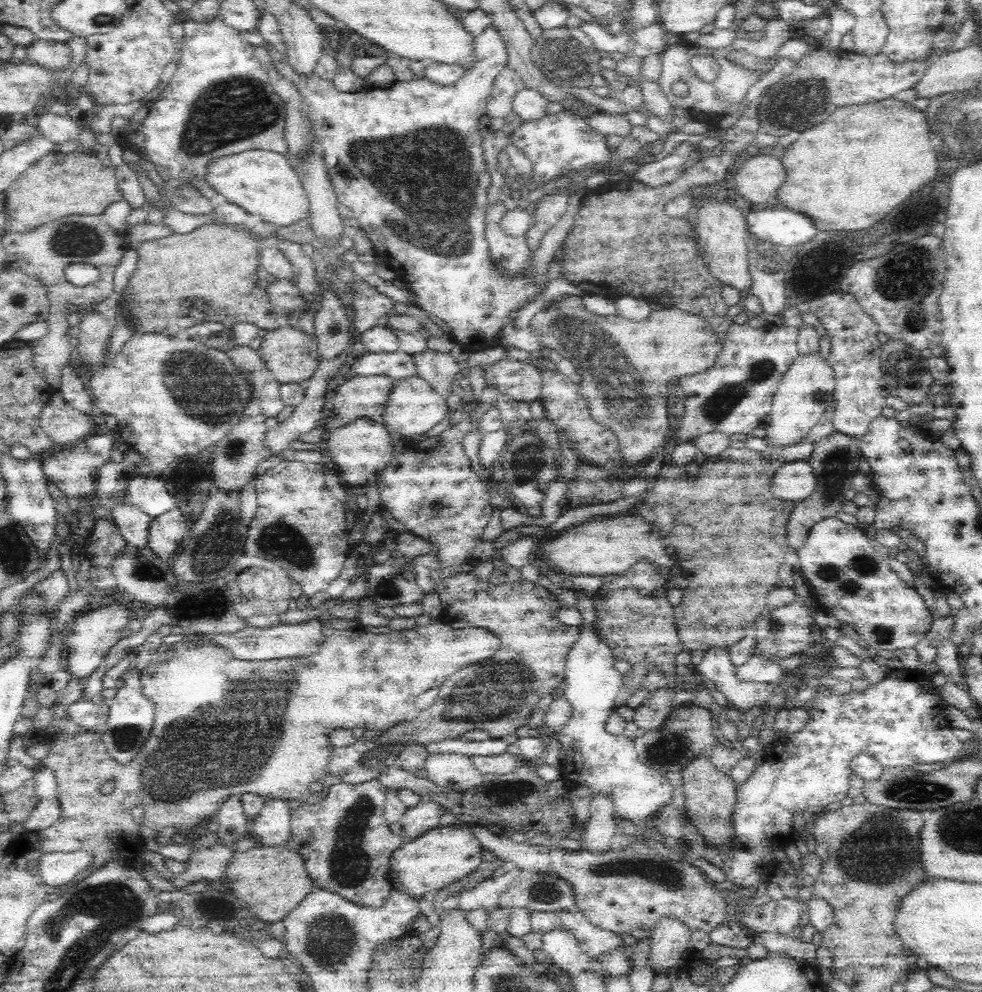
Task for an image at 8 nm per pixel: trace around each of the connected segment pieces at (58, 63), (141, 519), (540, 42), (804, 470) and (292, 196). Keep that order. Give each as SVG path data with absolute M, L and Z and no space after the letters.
M33 40L25 47L26 58L30 63L39 64L60 71L70 63L71 50L66 42Z
M125 501L114 510L114 520L129 548L142 550L149 547L148 530L153 518L146 516L136 505Z
M566 24L558 28L542 30L533 39L533 46L530 49L531 61L538 67L544 77L557 87L563 89L580 88L580 90L590 90L592 94L600 98L608 97L609 85L592 86L592 79L600 75L600 60L603 58L594 44L590 42L589 36L582 27L567 27Z
M808 460L776 465L772 493L776 498L798 503L816 492L817 480Z
M252 149L242 154L220 156L210 162L206 179L218 194L226 197L227 202L238 204L250 214L257 214L263 223L290 226L309 216L309 200L302 180L286 155Z

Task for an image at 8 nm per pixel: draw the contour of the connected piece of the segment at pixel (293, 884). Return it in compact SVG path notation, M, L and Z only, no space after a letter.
M284 847L251 848L232 855L219 886L252 908L252 916L264 922L280 922L315 890L305 867L304 857Z

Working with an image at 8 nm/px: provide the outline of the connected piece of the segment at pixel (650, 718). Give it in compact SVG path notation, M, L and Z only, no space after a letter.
M668 685L649 691L638 708L635 708L633 722L639 732L658 728L674 703L674 692Z

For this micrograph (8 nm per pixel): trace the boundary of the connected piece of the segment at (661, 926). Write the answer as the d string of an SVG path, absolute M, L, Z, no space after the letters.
M662 916L653 924L649 934L651 951L648 965L658 974L678 971L692 931L684 921L672 916Z

